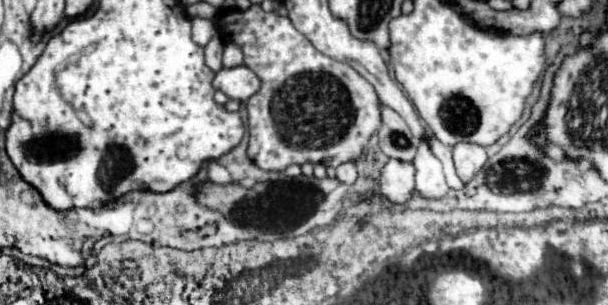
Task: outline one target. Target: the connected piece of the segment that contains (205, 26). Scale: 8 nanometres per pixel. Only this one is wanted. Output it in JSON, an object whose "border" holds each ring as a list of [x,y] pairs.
{"border":[[[193,18],[193,42],[199,46],[207,46],[211,36],[215,34],[215,22],[205,18]]]}

